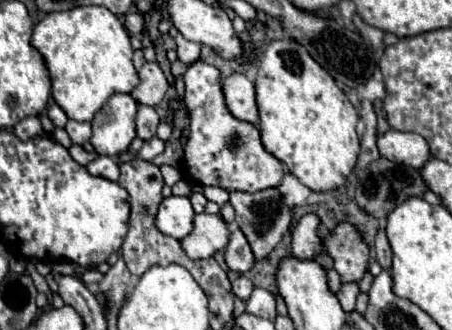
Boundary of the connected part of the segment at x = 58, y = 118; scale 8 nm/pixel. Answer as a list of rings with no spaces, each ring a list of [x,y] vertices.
[[[53,103],[53,105],[49,107],[49,117],[51,117],[51,121],[53,121],[57,127],[65,127],[65,123],[67,123],[67,115],[65,115],[65,111],[63,111],[57,103]]]

